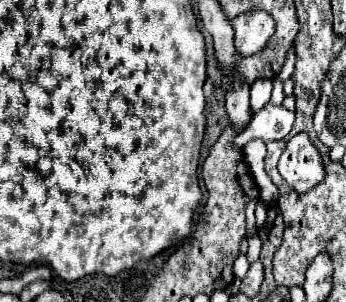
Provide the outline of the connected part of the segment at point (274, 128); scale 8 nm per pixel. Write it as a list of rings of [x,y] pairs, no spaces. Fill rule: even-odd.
[[[269,102],[263,106],[263,110],[253,114],[249,126],[241,132],[241,136],[237,136],[235,144],[245,146],[247,142],[257,138],[263,142],[281,140],[291,132],[293,122],[295,122],[295,112]]]

